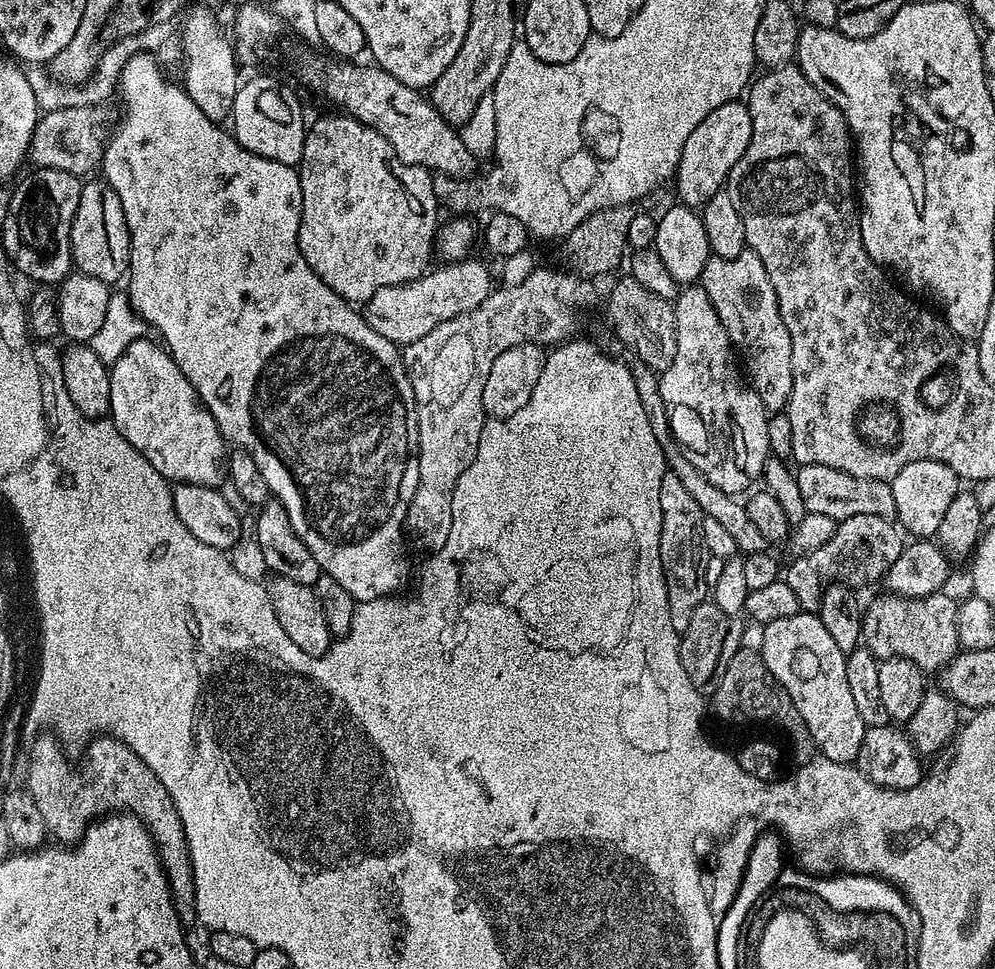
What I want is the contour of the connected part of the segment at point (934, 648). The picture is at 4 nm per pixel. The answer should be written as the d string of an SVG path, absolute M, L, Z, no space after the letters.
M941 590L929 596L894 596L883 594L877 600L867 601L864 613L864 631L862 633L863 647L869 648L879 661L889 660L897 656L914 662L926 674L939 673L961 651L958 638L958 622L956 621L955 599L947 596L947 591Z

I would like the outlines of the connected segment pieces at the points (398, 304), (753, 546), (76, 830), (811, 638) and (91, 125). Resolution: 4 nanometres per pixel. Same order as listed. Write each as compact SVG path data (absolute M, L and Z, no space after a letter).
M451 261L436 270L431 269L410 283L382 287L365 303L365 320L388 341L398 346L407 346L418 338L425 337L442 322L473 312L474 309L480 308L493 291L494 283L492 284L484 265L470 261Z
M635 363L632 367L632 376L635 378L635 388L638 390L639 401L642 402L642 408L645 411L654 437L658 440L663 449L667 469L674 473L676 478L681 479L682 486L691 494L694 502L701 507L705 516L714 518L716 522L721 523L727 531L730 538L734 539L737 551L748 555L750 553L764 552L769 549L769 542L755 528L754 522L750 522L749 515L746 514L744 504L731 494L726 494L720 488L714 487L710 481L700 473L692 463L687 460L686 454L676 443L669 422L669 409L666 408L661 396L660 382L657 373L646 367L644 364Z
M40 734L28 748L28 784L26 791L38 802L48 836L64 846L75 845L81 840L84 831L102 814L112 814L117 810L137 816L148 827L152 841L158 845L160 865L168 878L168 888L172 892L172 901L176 903L176 913L181 921L196 920L196 891L192 877L192 859L178 810L158 774L130 750L121 740L114 736L101 734L88 741L83 749L84 765L80 772L64 760L65 749L55 736Z
M814 612L790 614L790 618L778 618L763 625L764 637L758 643L758 651L766 662L770 674L790 694L790 702L798 706L802 722L810 729L816 751L823 759L839 764L852 764L858 758L866 726L850 694L846 683L845 652L838 650L834 638L822 626L819 615Z
M74 106L70 109L54 110L53 112L45 112L36 121L36 129L30 138L30 146L28 147L27 159L33 160L36 168L49 168L50 170L66 170L70 174L84 178L89 174L87 172L97 171L98 165L104 158L104 145L106 137L109 135L110 128L104 123L107 122L108 116L103 107L83 108L82 106Z

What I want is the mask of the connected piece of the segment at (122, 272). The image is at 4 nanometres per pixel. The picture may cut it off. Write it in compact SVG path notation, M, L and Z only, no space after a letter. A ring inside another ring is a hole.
M91 180L81 187L78 210L74 210L74 222L70 230L72 262L75 271L83 276L112 286L116 284L115 280L123 281L128 271L128 227L122 202L118 202L118 194L114 194L107 180Z

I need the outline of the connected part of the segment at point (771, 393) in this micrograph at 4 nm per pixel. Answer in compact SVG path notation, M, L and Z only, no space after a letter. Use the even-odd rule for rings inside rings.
M745 250L736 258L718 258L709 256L702 270L698 284L709 296L716 314L722 322L729 340L739 356L747 381L761 399L762 406L768 414L785 411L792 393L792 355L790 354L790 334L778 310L777 295L770 283L769 275L758 254Z

